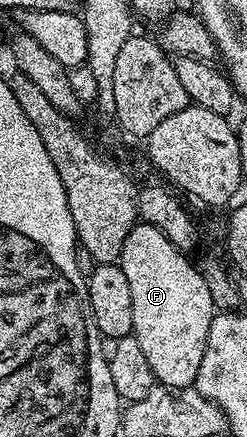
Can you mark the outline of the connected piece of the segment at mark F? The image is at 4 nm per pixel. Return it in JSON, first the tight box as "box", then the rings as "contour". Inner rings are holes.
{"box":[120,222,216,388],"contour":[[[141,222],[135,224],[134,229],[128,234],[122,251],[120,263],[124,270],[124,278],[128,278],[128,287],[132,290],[132,334],[140,342],[140,350],[144,350],[148,366],[152,366],[155,381],[164,388],[189,388],[193,385],[200,370],[200,358],[204,358],[208,326],[212,326],[212,318],[216,315],[206,280],[197,267],[193,268],[190,265],[190,259],[187,253],[172,246],[172,242],[168,242],[168,238],[160,234],[160,230]]]}

